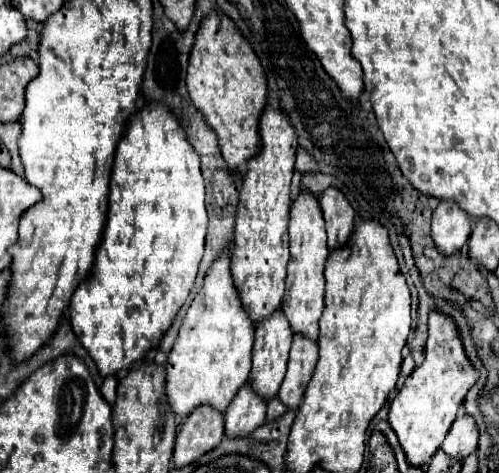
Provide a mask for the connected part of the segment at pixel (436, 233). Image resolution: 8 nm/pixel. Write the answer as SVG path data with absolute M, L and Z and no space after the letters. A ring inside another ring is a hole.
M439 201L439 207L433 211L431 237L441 255L449 257L463 249L471 233L471 217L463 215L459 207L451 201Z

